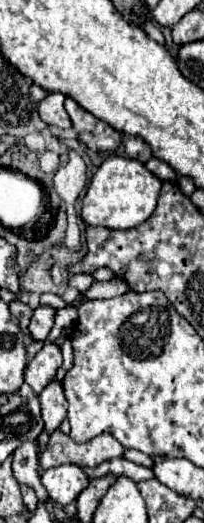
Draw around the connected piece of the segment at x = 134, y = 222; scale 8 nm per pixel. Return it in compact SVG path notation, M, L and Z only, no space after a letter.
M110 155L94 173L90 187L82 199L82 221L90 227L106 227L106 229L132 229L142 225L156 209L160 179L154 177L140 161Z

